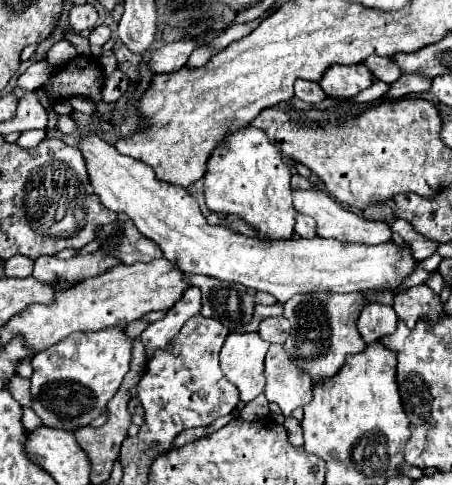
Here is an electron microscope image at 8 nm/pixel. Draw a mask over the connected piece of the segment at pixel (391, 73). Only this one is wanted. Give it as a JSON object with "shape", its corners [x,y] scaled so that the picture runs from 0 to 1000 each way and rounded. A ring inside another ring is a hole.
{"shape":[[[816,118],[803,130],[821,142],[821,151],[830,151],[834,163],[843,163],[852,171],[869,171],[874,163],[887,159],[887,142],[865,118]]]}

